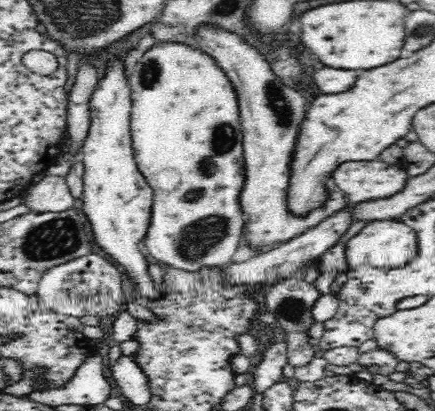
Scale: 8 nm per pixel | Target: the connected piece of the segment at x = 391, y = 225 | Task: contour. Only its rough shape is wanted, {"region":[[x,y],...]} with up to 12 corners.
{"region":[[400,219],[371,221],[346,241],[351,269],[397,269],[417,255]]}

